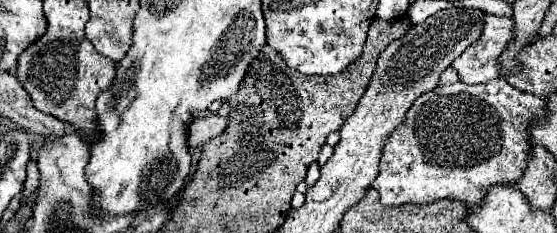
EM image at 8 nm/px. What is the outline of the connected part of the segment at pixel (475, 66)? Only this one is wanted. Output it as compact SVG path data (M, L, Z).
M487 16L481 40L469 46L451 62L459 80L465 84L481 84L501 76L499 56L515 40L515 22L507 16Z

